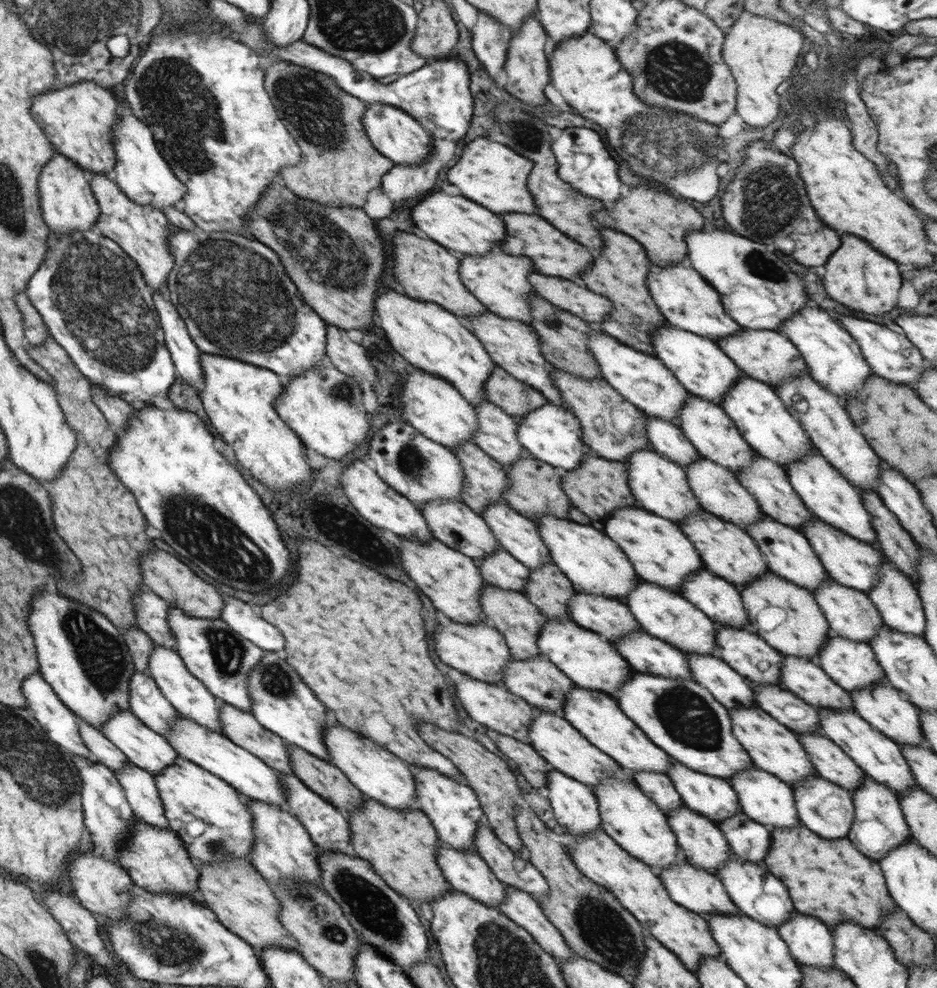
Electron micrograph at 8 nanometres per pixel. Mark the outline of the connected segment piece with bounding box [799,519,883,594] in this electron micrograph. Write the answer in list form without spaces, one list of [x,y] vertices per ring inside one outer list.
[[[820,519],[808,521],[799,530],[811,544],[826,572],[842,586],[867,592],[879,583],[882,551],[868,543],[862,542]]]

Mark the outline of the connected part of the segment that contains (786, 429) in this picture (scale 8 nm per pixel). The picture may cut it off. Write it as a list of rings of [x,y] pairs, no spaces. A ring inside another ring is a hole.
[[[743,374],[734,388],[726,394],[721,408],[732,419],[742,439],[772,462],[786,466],[816,450],[798,419],[786,410],[775,390],[764,382],[758,382]]]

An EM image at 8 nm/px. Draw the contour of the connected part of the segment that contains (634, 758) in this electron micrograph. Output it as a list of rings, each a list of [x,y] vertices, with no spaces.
[[[574,685],[563,700],[563,717],[596,748],[611,756],[620,766],[630,771],[648,771],[667,775],[674,758],[656,746],[628,718],[617,701],[609,694]]]

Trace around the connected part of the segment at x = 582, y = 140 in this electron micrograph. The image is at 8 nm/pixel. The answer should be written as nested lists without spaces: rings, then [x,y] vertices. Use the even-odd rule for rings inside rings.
[[[570,127],[562,131],[561,136],[552,143],[552,152],[558,162],[558,174],[569,182],[578,192],[611,207],[623,194],[629,192],[629,186],[618,177],[618,162],[610,156],[610,150],[604,146],[598,132],[589,128]]]

